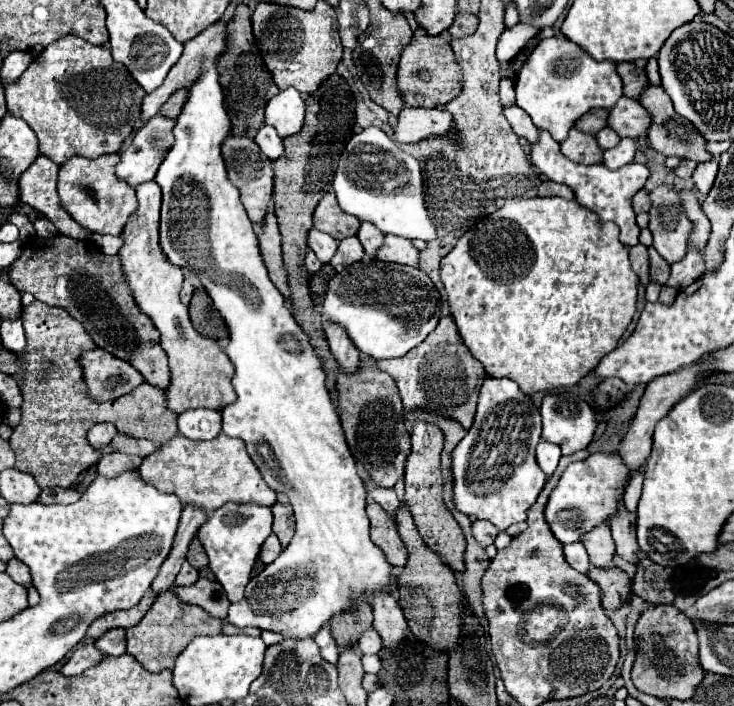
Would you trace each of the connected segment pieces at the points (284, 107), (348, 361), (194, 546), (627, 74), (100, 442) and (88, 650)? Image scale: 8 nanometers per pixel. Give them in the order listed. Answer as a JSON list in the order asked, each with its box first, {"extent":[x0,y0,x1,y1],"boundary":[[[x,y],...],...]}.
[{"extent":[265,87,305,139],"boundary":[[[293,87],[275,95],[265,107],[265,123],[275,127],[283,139],[297,135],[303,127],[303,119],[305,119],[305,99]]]},{"extent":[323,319,359,373],"boundary":[[[325,319],[323,323],[327,341],[329,341],[329,349],[335,355],[335,361],[339,367],[343,367],[347,373],[357,371],[359,367],[359,351],[357,347],[353,347],[353,341],[349,339],[349,335],[345,335],[343,327],[337,327],[335,323],[329,323]]]},{"extent":[187,537,209,569],"boundary":[[[195,537],[195,539],[191,541],[191,545],[189,545],[187,561],[189,561],[195,569],[203,569],[203,567],[209,565],[209,559],[207,559],[207,555],[205,555],[205,549],[203,549],[203,545],[199,543],[197,537]]]},{"extent":[617,63,649,99],"boundary":[[[619,63],[617,71],[619,71],[621,79],[623,79],[623,93],[625,93],[625,97],[639,99],[641,91],[649,85],[649,79],[647,79],[645,71],[635,67],[633,63]]]},{"extent":[87,423,117,449],"boundary":[[[97,423],[97,425],[93,425],[89,429],[87,437],[89,437],[89,443],[95,449],[103,449],[103,447],[107,447],[111,443],[111,439],[113,439],[115,433],[117,433],[115,425],[111,425],[111,423]]]},{"extent":[59,643,103,675],"boundary":[[[91,643],[91,645],[81,645],[73,651],[69,661],[59,669],[61,675],[81,675],[85,669],[97,665],[101,661],[103,653]]]}]

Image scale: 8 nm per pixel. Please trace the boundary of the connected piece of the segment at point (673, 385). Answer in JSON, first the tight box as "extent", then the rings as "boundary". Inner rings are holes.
{"extent":[619,363,699,475],"boundary":[[[697,363],[695,365],[689,365],[685,369],[679,369],[675,373],[669,373],[669,375],[661,375],[661,377],[655,377],[649,385],[647,385],[647,391],[643,393],[641,397],[641,405],[635,413],[635,419],[631,423],[631,429],[627,433],[627,437],[621,441],[619,445],[619,455],[621,459],[627,463],[627,467],[631,469],[631,475],[639,469],[639,465],[645,463],[645,459],[649,457],[651,453],[651,439],[653,439],[653,431],[655,431],[655,425],[669,413],[669,409],[681,401],[685,395],[689,395],[693,391],[693,387],[697,385],[699,381],[699,367]]]}

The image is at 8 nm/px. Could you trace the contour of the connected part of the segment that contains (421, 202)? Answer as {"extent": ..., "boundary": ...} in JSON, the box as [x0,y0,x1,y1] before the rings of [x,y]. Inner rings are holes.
{"extent":[333,127,437,241],"boundary":[[[367,127],[361,133],[351,137],[351,141],[347,143],[347,147],[339,159],[333,187],[335,187],[339,207],[345,213],[351,213],[361,221],[373,223],[379,231],[383,231],[387,235],[391,233],[391,235],[407,237],[407,239],[423,239],[423,241],[437,239],[437,227],[431,221],[431,217],[427,215],[425,195],[421,191],[423,177],[421,177],[421,167],[419,167],[417,159],[413,155],[401,151],[401,147],[393,139],[389,139],[379,127]]]}

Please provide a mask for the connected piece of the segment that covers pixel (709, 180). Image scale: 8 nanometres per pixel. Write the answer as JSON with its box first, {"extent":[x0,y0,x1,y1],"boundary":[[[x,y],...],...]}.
{"extent":[693,159,717,197],"boundary":[[[711,159],[707,163],[699,163],[695,173],[693,173],[693,183],[695,183],[695,189],[699,191],[699,197],[705,197],[707,191],[713,187],[713,179],[717,175],[717,161]]]}

